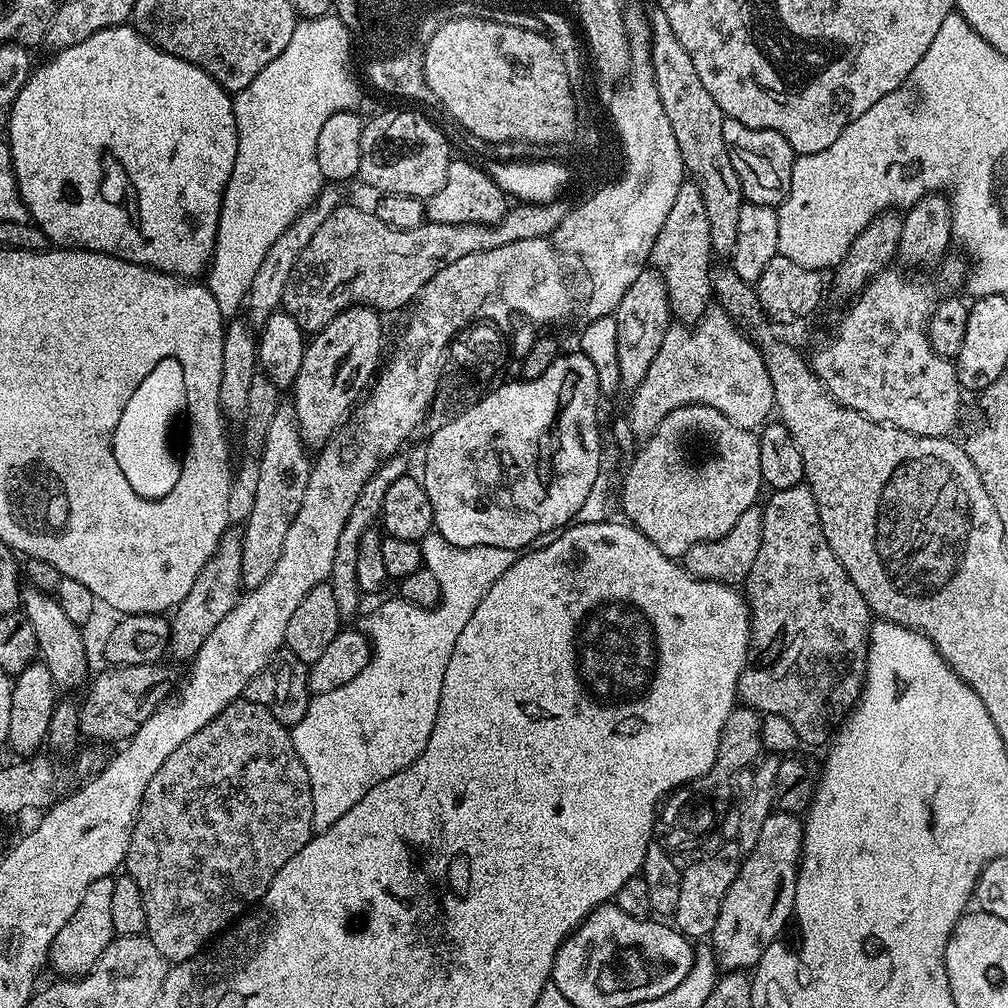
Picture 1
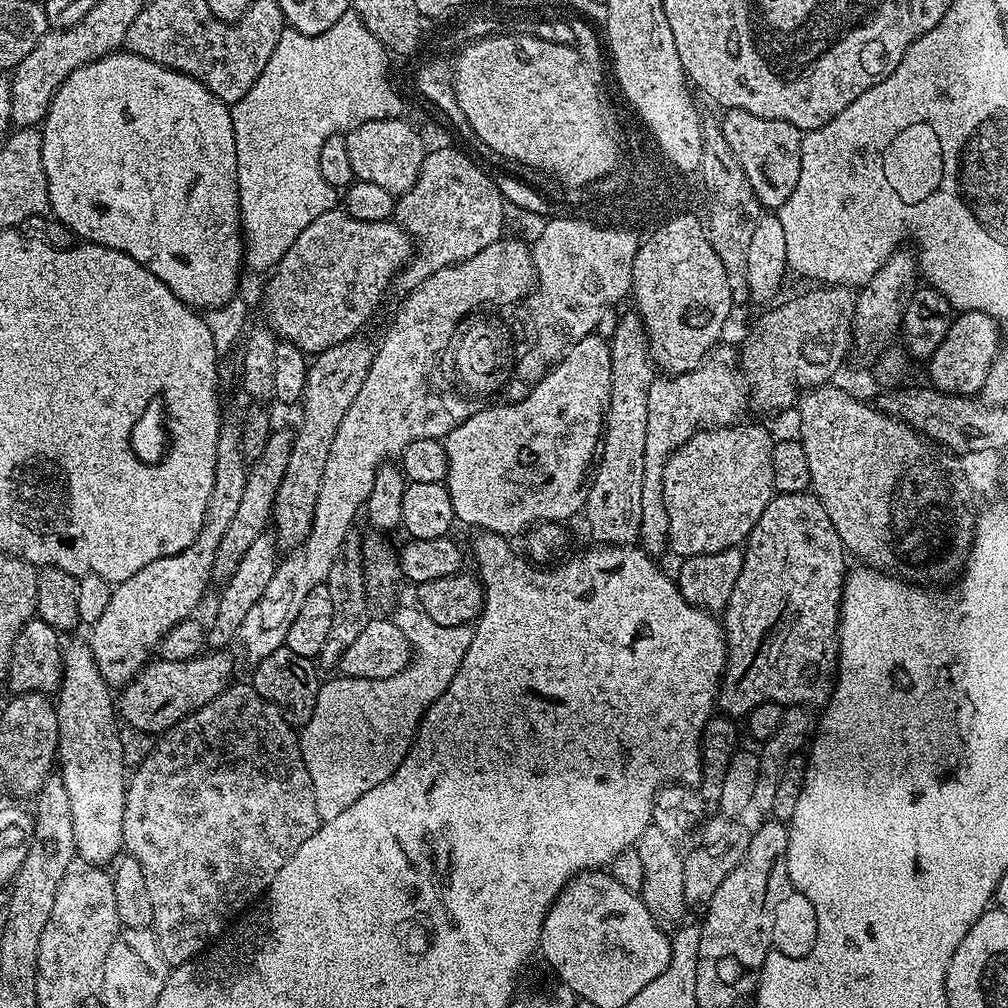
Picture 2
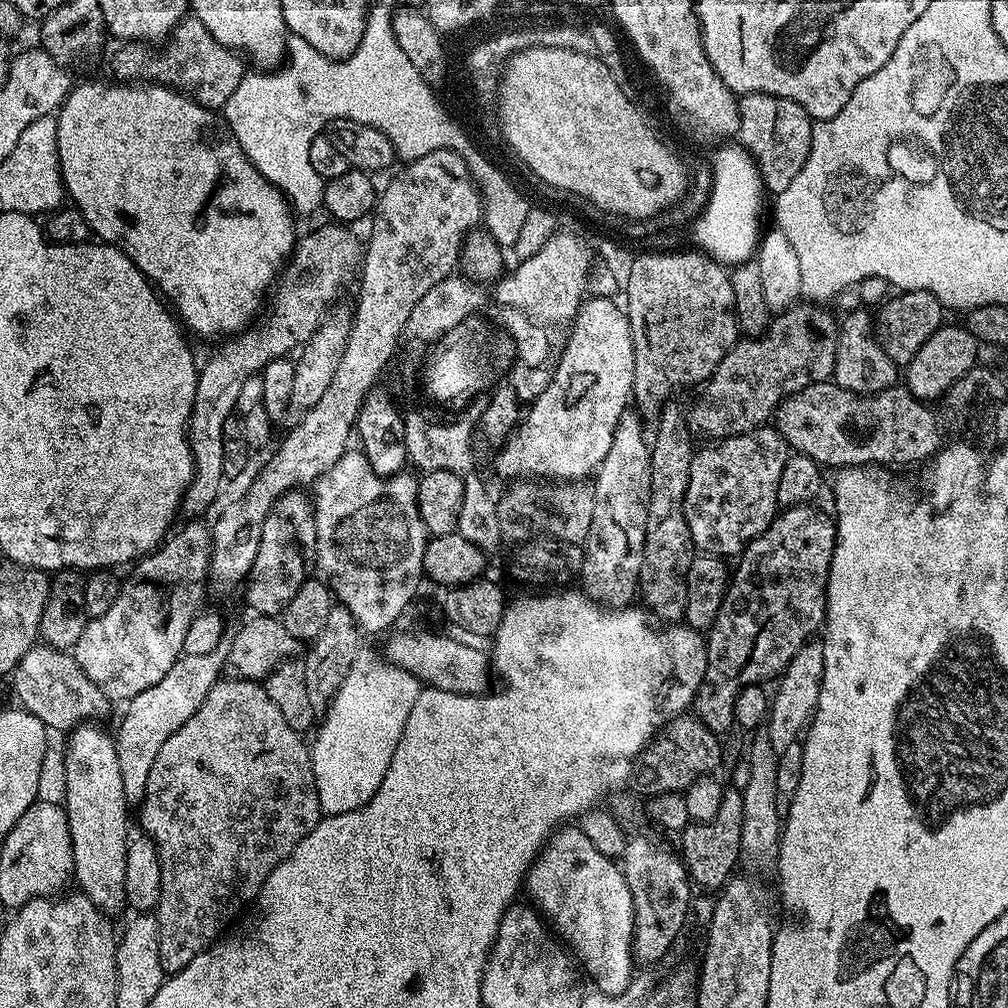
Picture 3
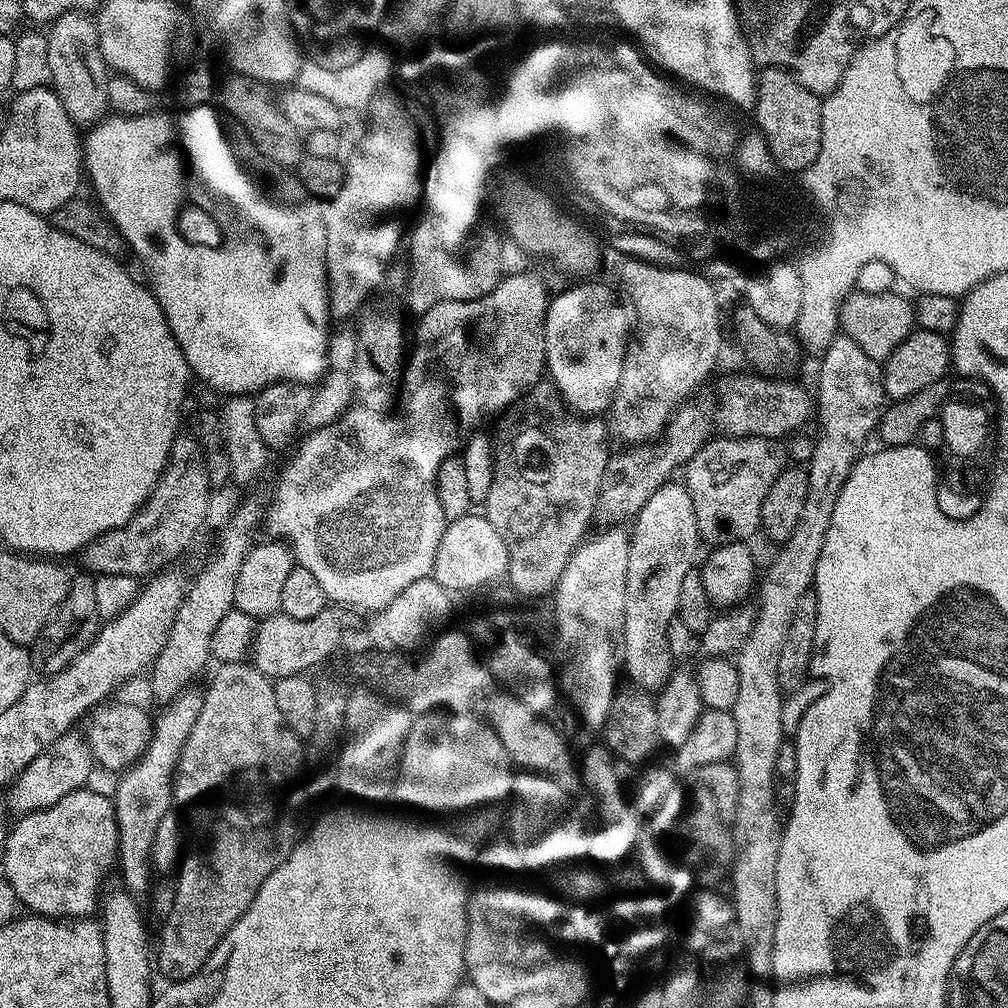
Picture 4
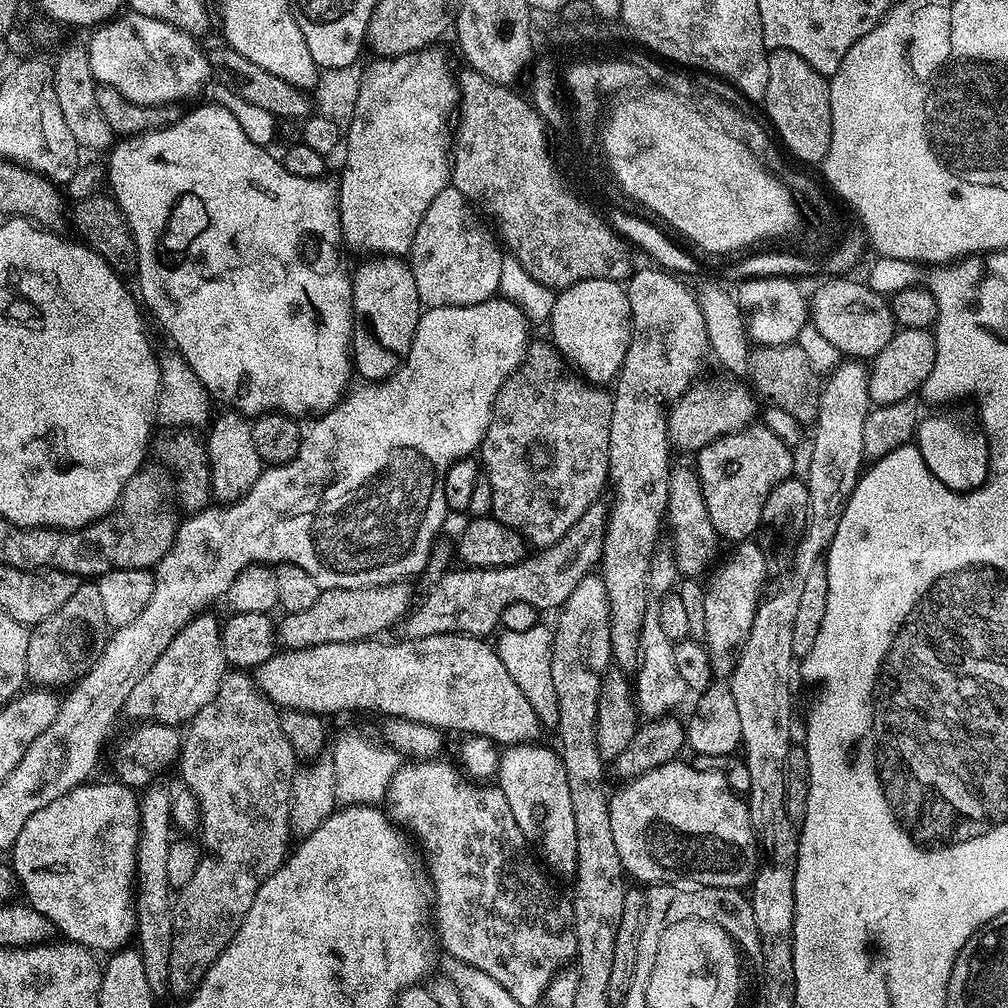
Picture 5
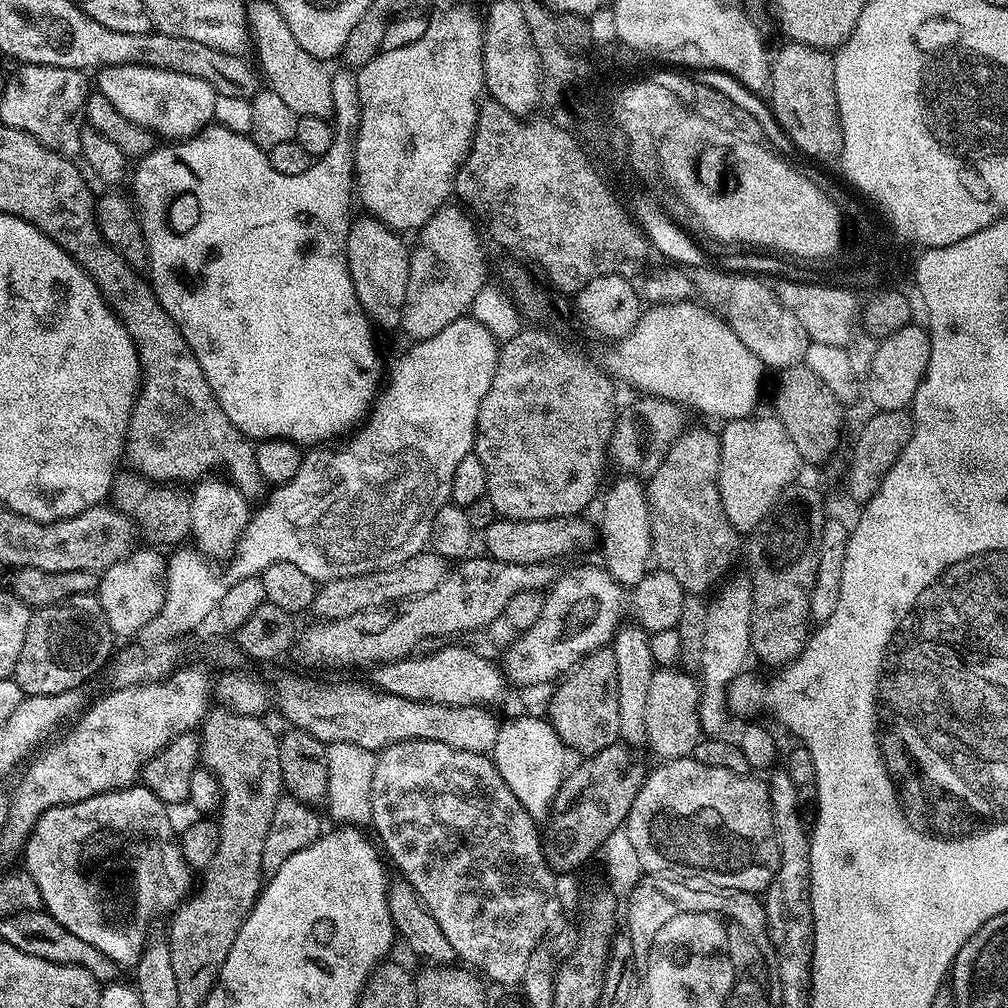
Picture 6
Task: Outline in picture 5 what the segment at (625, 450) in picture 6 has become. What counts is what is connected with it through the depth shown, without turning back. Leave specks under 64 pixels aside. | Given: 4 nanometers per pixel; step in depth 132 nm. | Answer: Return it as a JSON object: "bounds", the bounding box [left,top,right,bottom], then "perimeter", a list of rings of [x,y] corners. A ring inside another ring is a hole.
{"bounds":[670,382,757,454],"perimeter":[[[696,382],[691,385],[687,392],[682,393],[675,404],[670,408],[670,444],[673,449],[681,448],[684,452],[695,454],[705,448],[710,442],[714,442],[720,436],[728,436],[732,432],[740,432],[757,419],[756,403],[757,397],[753,389],[744,382],[732,382],[736,384],[700,384]]]}

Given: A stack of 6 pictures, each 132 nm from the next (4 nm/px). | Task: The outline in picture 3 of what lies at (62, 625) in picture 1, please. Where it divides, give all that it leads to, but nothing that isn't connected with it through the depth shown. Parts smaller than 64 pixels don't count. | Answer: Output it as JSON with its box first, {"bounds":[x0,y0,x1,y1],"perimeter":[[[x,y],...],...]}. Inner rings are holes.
{"bounds":[64,722,130,914],"perimeter":[[[85,722],[67,737],[68,749],[64,752],[64,800],[68,813],[68,825],[72,835],[75,883],[80,883],[79,891],[94,902],[94,906],[105,914],[125,911],[126,908],[126,850],[128,833],[128,811],[130,805],[122,790],[122,774],[118,771],[116,741],[92,722]]]}

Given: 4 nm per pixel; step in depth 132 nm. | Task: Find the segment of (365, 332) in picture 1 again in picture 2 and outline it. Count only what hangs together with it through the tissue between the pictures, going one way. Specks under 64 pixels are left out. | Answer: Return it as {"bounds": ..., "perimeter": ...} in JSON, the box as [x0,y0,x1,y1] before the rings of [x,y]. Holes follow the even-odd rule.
{"bounds":[270,338,373,545],"perimeter":[[[353,338],[338,346],[330,346],[308,365],[302,407],[299,409],[300,425],[295,425],[296,437],[290,450],[290,462],[286,462],[286,474],[282,474],[272,507],[270,524],[281,545],[301,544],[312,529],[318,486],[322,486],[322,470],[326,466],[326,458],[330,458],[334,430],[338,430],[338,422],[342,422],[346,410],[350,410],[350,402],[358,395],[358,390],[362,390],[362,382],[366,382],[366,374],[372,365],[373,345],[360,339]]]}

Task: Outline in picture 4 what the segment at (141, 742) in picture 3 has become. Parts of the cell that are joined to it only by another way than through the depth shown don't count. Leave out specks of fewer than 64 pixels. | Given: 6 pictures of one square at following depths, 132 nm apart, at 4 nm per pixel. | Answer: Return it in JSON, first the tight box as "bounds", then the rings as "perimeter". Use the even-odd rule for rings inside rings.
{"bounds":[114,690,203,898],"perimeter":[[[185,690],[163,705],[160,713],[155,713],[152,737],[141,754],[131,766],[124,769],[114,791],[116,805],[116,825],[118,826],[118,846],[115,859],[120,864],[120,876],[125,892],[137,898],[147,897],[154,883],[152,867],[152,843],[158,822],[169,815],[173,807],[172,781],[176,775],[176,763],[180,748],[186,746],[186,737],[194,727],[198,714],[202,714],[203,691]]]}

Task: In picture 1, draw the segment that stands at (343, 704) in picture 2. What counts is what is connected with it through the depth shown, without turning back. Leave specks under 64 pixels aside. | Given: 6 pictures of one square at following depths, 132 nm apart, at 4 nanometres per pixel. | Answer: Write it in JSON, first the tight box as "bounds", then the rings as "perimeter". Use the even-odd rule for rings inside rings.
{"bounds":[290,530,518,832],"perimeter":[[[435,530],[428,532],[418,543],[420,553],[424,555],[423,567],[432,570],[435,577],[438,578],[439,603],[433,608],[420,608],[404,599],[394,598],[394,600],[386,601],[385,604],[378,605],[365,618],[364,625],[362,625],[362,631],[372,645],[372,659],[368,661],[368,665],[360,674],[350,678],[350,682],[346,682],[346,686],[338,686],[338,690],[330,690],[321,696],[313,695],[309,699],[308,709],[302,718],[302,722],[291,725],[290,731],[294,750],[298,754],[298,758],[302,758],[302,766],[306,766],[306,774],[310,778],[310,794],[314,802],[312,826],[316,832],[325,832],[327,828],[334,826],[334,822],[338,822],[338,818],[342,818],[342,814],[346,814],[346,810],[350,810],[350,806],[362,802],[362,798],[366,798],[366,794],[370,790],[374,790],[374,786],[378,786],[378,782],[386,782],[386,778],[398,774],[404,768],[409,768],[424,753],[430,742],[430,730],[434,730],[434,722],[438,718],[438,702],[442,698],[442,678],[446,678],[446,662],[450,662],[454,642],[458,642],[458,634],[462,634],[462,626],[466,626],[466,622],[470,622],[470,614],[474,614],[474,610],[478,610],[478,602],[482,602],[486,590],[490,590],[490,586],[494,586],[494,582],[500,575],[506,570],[510,570],[510,566],[514,566],[518,555],[517,549],[503,548],[502,546],[470,546],[469,548],[454,546],[450,542],[446,542],[446,538],[442,538],[442,534]]]}

